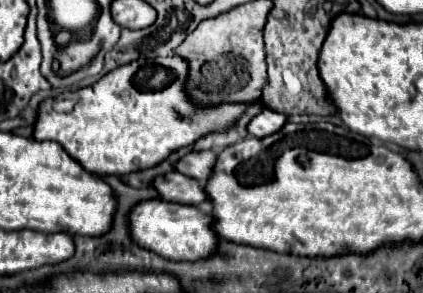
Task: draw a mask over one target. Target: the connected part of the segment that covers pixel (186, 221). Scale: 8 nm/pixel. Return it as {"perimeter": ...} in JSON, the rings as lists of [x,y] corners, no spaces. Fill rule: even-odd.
{"perimeter":[[[145,199],[129,211],[127,221],[129,235],[133,241],[137,241],[143,249],[153,251],[169,260],[197,261],[205,259],[217,249],[217,235],[211,231],[211,215],[201,213],[197,207],[167,203],[161,199]]]}

